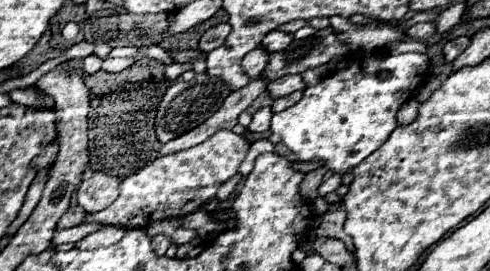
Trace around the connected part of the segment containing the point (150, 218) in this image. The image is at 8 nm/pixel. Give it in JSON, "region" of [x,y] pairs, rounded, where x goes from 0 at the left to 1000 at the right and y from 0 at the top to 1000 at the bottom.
{"region":[[[451,480],[394,546],[382,546],[373,561],[357,561],[345,576],[329,576],[304,613],[288,620],[280,642],[255,657],[247,672],[243,731],[222,768],[198,790],[182,790],[173,819],[165,819],[161,834],[145,849],[112,856],[108,900],[112,908],[133,900],[133,893],[153,900],[210,834],[296,841],[316,812],[361,804],[361,797],[398,782],[410,760],[418,760],[427,738],[443,731],[443,694],[488,635],[488,613],[500,590],[508,539],[512,531],[504,524],[500,502],[480,494],[471,480]]]}

